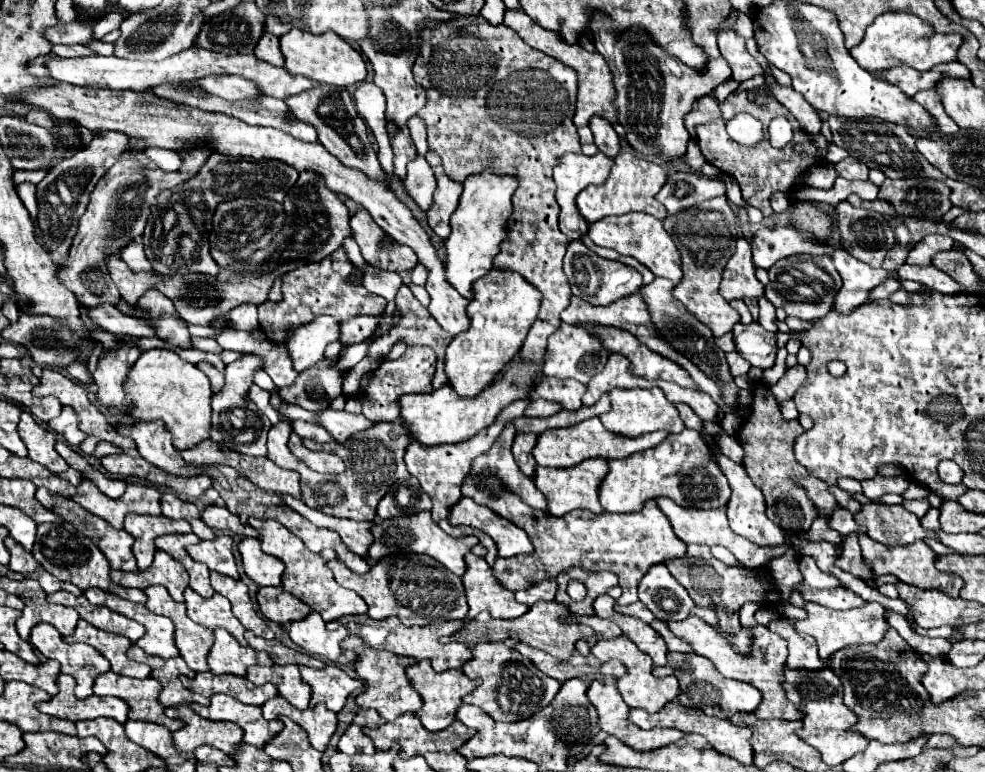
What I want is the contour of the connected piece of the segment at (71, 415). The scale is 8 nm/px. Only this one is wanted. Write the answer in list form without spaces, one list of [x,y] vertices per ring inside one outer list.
[[[65,406],[59,420],[53,418],[51,422],[47,422],[47,428],[55,434],[59,434],[67,444],[71,444],[73,448],[77,448],[85,438],[87,434],[81,432],[79,428],[79,418],[77,418],[77,412],[73,412],[73,408]]]

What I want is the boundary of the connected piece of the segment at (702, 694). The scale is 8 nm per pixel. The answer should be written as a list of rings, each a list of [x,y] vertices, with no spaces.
[[[683,652],[677,654],[683,656],[681,662],[673,662],[669,666],[661,666],[661,676],[675,676],[679,680],[679,688],[681,694],[677,696],[677,700],[687,706],[687,708],[699,708],[709,716],[717,716],[717,718],[731,718],[735,712],[753,712],[759,702],[761,702],[761,692],[757,688],[753,688],[751,684],[745,682],[737,682],[737,680],[727,680],[723,678],[715,666],[711,664],[711,660],[707,660],[705,656],[697,656],[693,652]]]

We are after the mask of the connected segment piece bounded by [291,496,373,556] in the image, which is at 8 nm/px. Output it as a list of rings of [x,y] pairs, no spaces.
[[[291,496],[291,506],[295,512],[299,512],[301,516],[305,516],[309,522],[329,528],[333,532],[337,532],[341,536],[341,542],[355,554],[365,556],[369,542],[373,542],[373,536],[369,534],[369,528],[373,526],[371,522],[357,522],[357,520],[341,520],[341,518],[333,518],[323,514],[321,510],[309,508],[305,506],[303,500],[297,500]]]

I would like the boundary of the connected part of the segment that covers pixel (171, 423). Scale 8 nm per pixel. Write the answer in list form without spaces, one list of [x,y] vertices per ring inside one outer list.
[[[147,350],[139,356],[127,376],[127,404],[133,400],[133,416],[143,420],[163,420],[173,436],[177,450],[193,448],[209,438],[211,430],[211,384],[209,378],[191,362],[181,360],[173,350]]]

